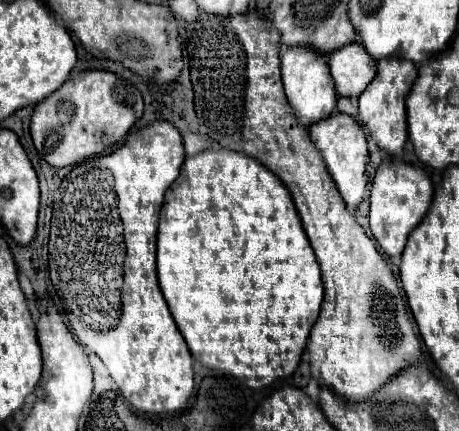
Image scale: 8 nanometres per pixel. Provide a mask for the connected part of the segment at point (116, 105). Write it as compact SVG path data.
M87 70L73 80L67 80L59 90L45 98L45 102L35 106L31 116L31 138L47 164L65 168L103 154L107 148L123 142L141 114L143 98L133 84L105 70Z

